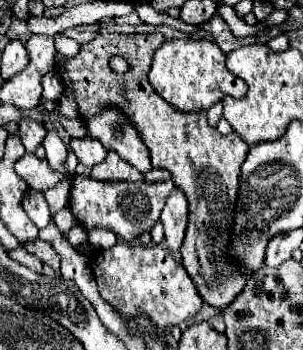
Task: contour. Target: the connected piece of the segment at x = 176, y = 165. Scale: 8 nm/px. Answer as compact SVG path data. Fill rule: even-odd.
M160 32L100 34L81 45L78 56L62 60L62 68L56 72L62 80L62 86L74 96L82 122L88 122L94 114L100 114L104 107L118 108L138 130L150 152L152 166L166 168L174 174L172 180L186 194L190 208L186 238L180 248L182 264L196 282L204 302L222 310L242 292L248 280L248 272L236 268L234 262L228 262L226 254L238 194L238 176L248 152L248 144L242 142L242 138L238 138L234 132L228 136L218 134L218 130L206 122L206 112L180 112L154 92L148 82L148 70L152 56L162 42L164 36ZM114 55L126 58L130 65L128 72L121 75L113 73L109 59ZM206 168L210 168L210 174L216 176L204 174Z

